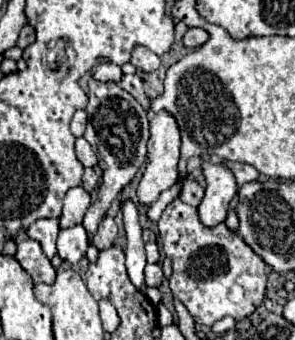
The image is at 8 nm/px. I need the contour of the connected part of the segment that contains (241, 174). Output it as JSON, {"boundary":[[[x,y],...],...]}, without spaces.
{"boundary":[[[224,161],[226,167],[230,167],[230,171],[234,173],[238,185],[244,185],[244,183],[250,183],[250,181],[256,181],[258,179],[258,171],[248,165],[248,163],[236,163],[236,161]]]}

